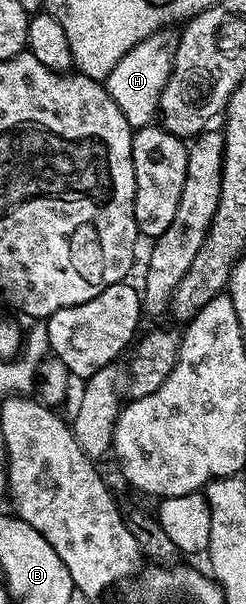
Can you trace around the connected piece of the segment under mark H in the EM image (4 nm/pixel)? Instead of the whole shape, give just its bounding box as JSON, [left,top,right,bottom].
[105,31,179,130]

